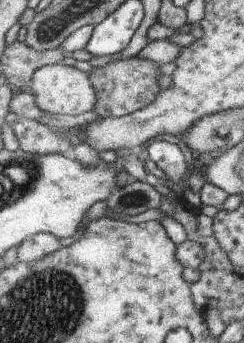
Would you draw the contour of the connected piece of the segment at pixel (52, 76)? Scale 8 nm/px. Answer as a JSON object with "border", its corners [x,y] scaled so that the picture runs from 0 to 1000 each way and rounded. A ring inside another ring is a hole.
{"border":[[[201,187],[172,195],[139,219],[123,262],[148,277],[168,318],[225,335],[340,335],[385,324],[406,300],[402,259],[385,254],[373,222],[283,190]]]}

